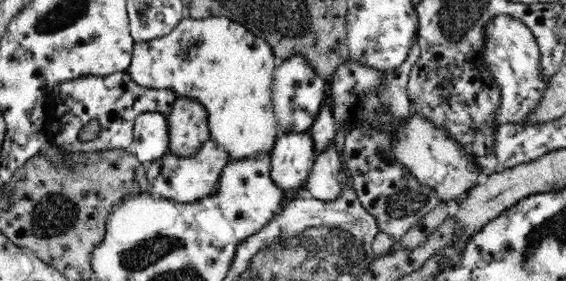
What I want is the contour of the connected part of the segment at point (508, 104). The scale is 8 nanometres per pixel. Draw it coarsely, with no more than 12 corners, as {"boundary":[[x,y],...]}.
{"boundary":[[484,26],[482,60],[500,87],[497,125],[527,122],[548,88],[533,32]]}

